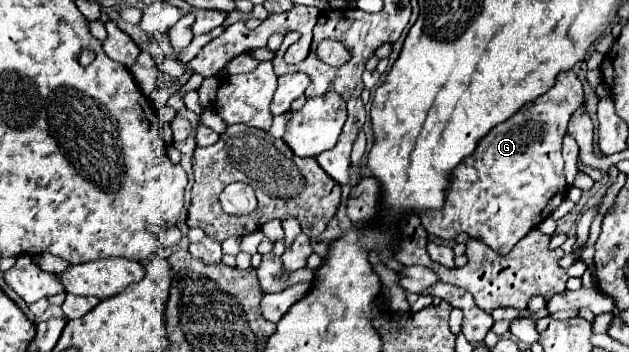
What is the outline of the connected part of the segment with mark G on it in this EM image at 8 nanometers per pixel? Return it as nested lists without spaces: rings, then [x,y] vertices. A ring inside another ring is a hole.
[[[564,71],[546,95],[540,95],[508,121],[496,125],[482,139],[474,155],[466,157],[454,169],[446,207],[420,215],[426,231],[444,239],[456,239],[460,233],[466,233],[484,241],[498,253],[508,253],[518,239],[550,217],[566,197],[568,185],[562,171],[562,139],[570,117],[582,101],[580,79],[574,71]]]

